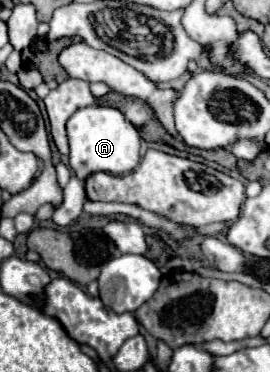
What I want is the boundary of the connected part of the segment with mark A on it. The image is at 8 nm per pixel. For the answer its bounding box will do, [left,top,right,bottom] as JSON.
[67,106,141,180]

